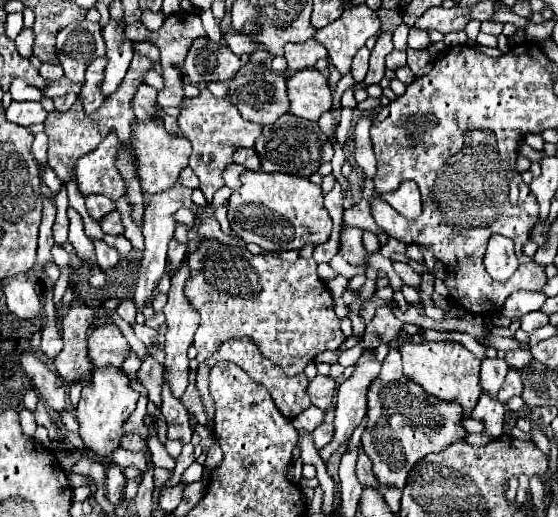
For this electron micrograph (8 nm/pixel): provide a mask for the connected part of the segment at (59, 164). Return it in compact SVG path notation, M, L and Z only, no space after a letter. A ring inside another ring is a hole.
M134 55L132 65L126 73L126 81L122 81L122 85L118 87L118 93L114 93L114 97L108 97L102 103L102 107L98 107L92 115L82 113L80 101L76 101L66 113L60 113L60 111L48 113L48 117L44 121L46 135L48 135L48 165L54 167L54 171L58 173L58 177L62 177L62 181L68 181L68 173L70 173L70 169L76 167L78 157L82 157L82 153L96 149L98 143L106 137L106 133L110 129L114 129L118 133L122 143L128 143L130 125L136 121L136 117L130 109L130 97L134 97L134 89L138 87L138 83L142 83L142 73L148 71L150 67L152 67L152 63L148 61L148 57Z

